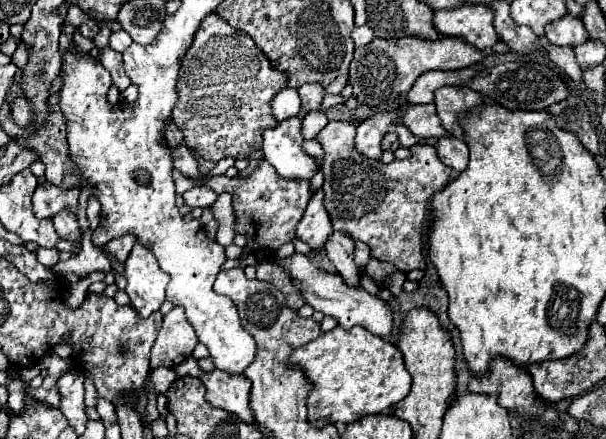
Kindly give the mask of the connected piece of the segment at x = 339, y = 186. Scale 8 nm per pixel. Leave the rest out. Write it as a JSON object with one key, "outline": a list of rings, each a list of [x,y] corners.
{"outline":[[[328,121],[328,125],[316,135],[318,143],[324,147],[324,205],[330,213],[334,229],[346,231],[354,241],[366,243],[374,259],[392,263],[398,271],[406,273],[412,269],[424,269],[426,259],[420,249],[428,227],[430,199],[448,183],[452,169],[440,163],[436,149],[430,145],[414,145],[410,159],[394,159],[390,165],[384,165],[376,159],[360,159],[354,149],[354,135],[356,127],[352,127],[348,121]]]}

